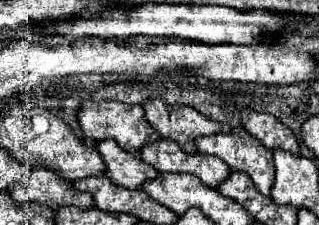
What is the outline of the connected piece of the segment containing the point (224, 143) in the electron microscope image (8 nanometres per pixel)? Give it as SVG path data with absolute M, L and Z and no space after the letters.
M215 133L215 135L205 135L205 137L197 137L195 139L197 151L199 153L209 153L209 155L217 155L221 157L231 171L243 171L251 177L251 181L255 183L255 189L261 195L269 195L269 187L273 185L273 151L267 149L265 145L261 145L255 137L251 137L249 133Z

